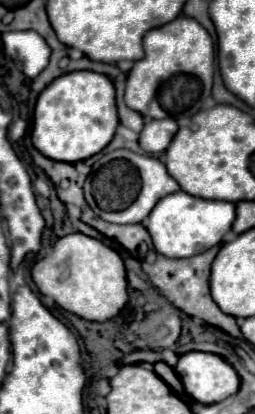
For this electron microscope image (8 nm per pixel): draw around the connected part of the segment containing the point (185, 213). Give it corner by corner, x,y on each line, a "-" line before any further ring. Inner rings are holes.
176,191
156,203
146,219
146,229
152,237
154,249
164,257
192,257
204,253
206,249
218,245
222,237
230,231
236,217
234,203
228,201
208,201
192,197
184,191

